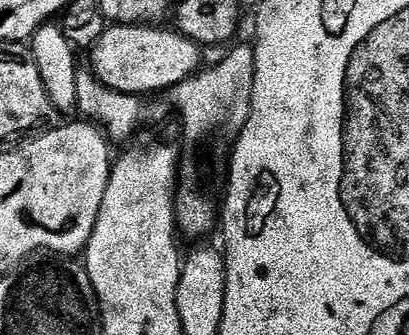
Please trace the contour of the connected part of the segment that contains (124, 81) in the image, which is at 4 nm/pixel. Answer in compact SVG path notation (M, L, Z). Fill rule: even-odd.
M112 24L105 27L102 38L90 49L90 71L108 88L125 96L143 97L144 92L167 93L178 82L196 75L200 64L201 45L180 35L171 27L143 24Z

